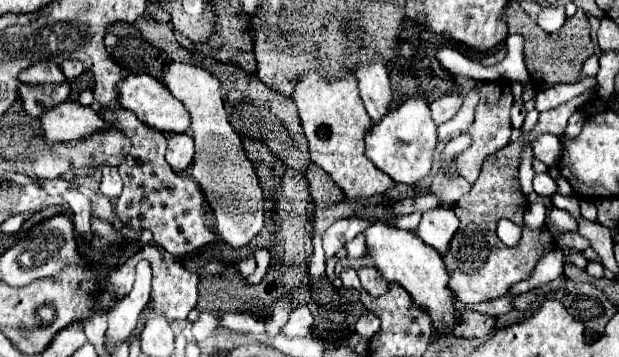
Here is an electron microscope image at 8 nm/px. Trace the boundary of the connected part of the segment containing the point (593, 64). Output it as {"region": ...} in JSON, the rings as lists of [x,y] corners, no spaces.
{"region":[[[592,55],[592,57],[586,59],[586,63],[584,63],[582,71],[580,71],[580,81],[586,79],[586,77],[596,77],[596,73],[598,73],[598,57]]]}

